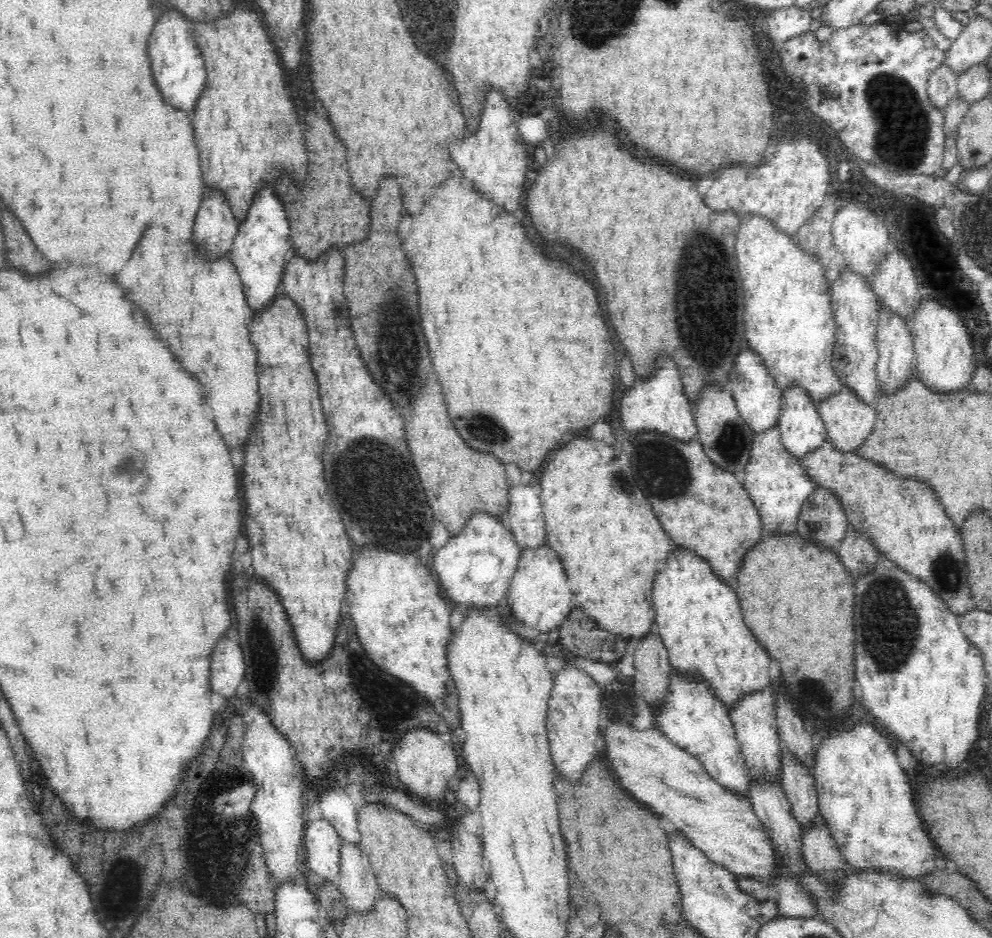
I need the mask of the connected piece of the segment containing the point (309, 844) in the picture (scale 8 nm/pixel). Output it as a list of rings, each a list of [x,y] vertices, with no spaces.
[[[324,817],[321,820],[306,819],[303,830],[305,866],[324,880],[338,884],[341,840],[334,825]]]

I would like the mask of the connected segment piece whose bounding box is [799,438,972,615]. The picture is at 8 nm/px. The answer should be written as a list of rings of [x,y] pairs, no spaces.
[[[828,438],[799,459],[815,485],[837,492],[849,524],[868,533],[878,552],[898,563],[900,569],[922,576],[922,581],[926,581],[956,615],[971,607],[962,533],[946,516],[938,494],[928,482],[898,476],[878,461],[858,455],[857,451],[840,451]]]

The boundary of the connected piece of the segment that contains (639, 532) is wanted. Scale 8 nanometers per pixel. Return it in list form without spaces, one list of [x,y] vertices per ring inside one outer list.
[[[576,436],[572,438],[570,442],[562,444],[554,454],[550,454],[550,460],[542,466],[542,472],[540,472],[540,502],[541,509],[544,514],[545,524],[545,540],[548,545],[552,545],[552,549],[558,553],[558,558],[562,561],[562,564],[566,564],[566,575],[570,581],[570,588],[574,593],[574,603],[580,605],[586,615],[592,615],[602,628],[624,635],[625,638],[639,639],[644,638],[644,635],[650,630],[654,629],[655,622],[655,610],[652,602],[652,595],[650,594],[650,586],[652,586],[652,578],[656,576],[658,568],[662,568],[662,560],[666,560],[666,552],[670,550],[670,544],[666,540],[666,532],[664,528],[660,526],[650,502],[642,496],[640,488],[636,486],[636,480],[634,480],[634,474],[630,470],[630,462],[628,462],[628,454],[622,452],[620,448],[616,448],[614,444],[606,444],[604,440],[596,440],[596,438],[590,438],[590,436]]]

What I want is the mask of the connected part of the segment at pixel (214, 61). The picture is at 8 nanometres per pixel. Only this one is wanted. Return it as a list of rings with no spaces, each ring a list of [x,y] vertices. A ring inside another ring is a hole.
[[[244,2],[234,4],[232,10],[222,12],[216,20],[193,21],[190,28],[200,53],[204,57],[207,77],[191,119],[194,140],[198,147],[202,176],[208,187],[222,189],[230,201],[230,209],[236,221],[240,222],[247,213],[250,201],[260,186],[272,183],[282,168],[296,180],[303,179],[307,171],[307,152],[303,137],[302,121],[296,113],[292,94],[288,90],[284,64],[277,48],[274,48],[268,31],[258,24],[260,14]]]

